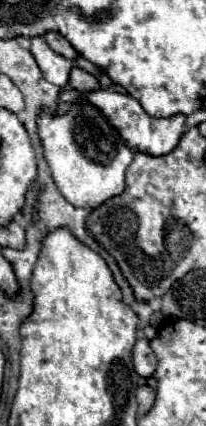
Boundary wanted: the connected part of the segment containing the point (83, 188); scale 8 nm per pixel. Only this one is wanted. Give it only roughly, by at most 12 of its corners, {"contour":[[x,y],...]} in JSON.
{"contour":[[91,104],[43,112],[53,180],[95,210],[123,192],[135,152]]}

